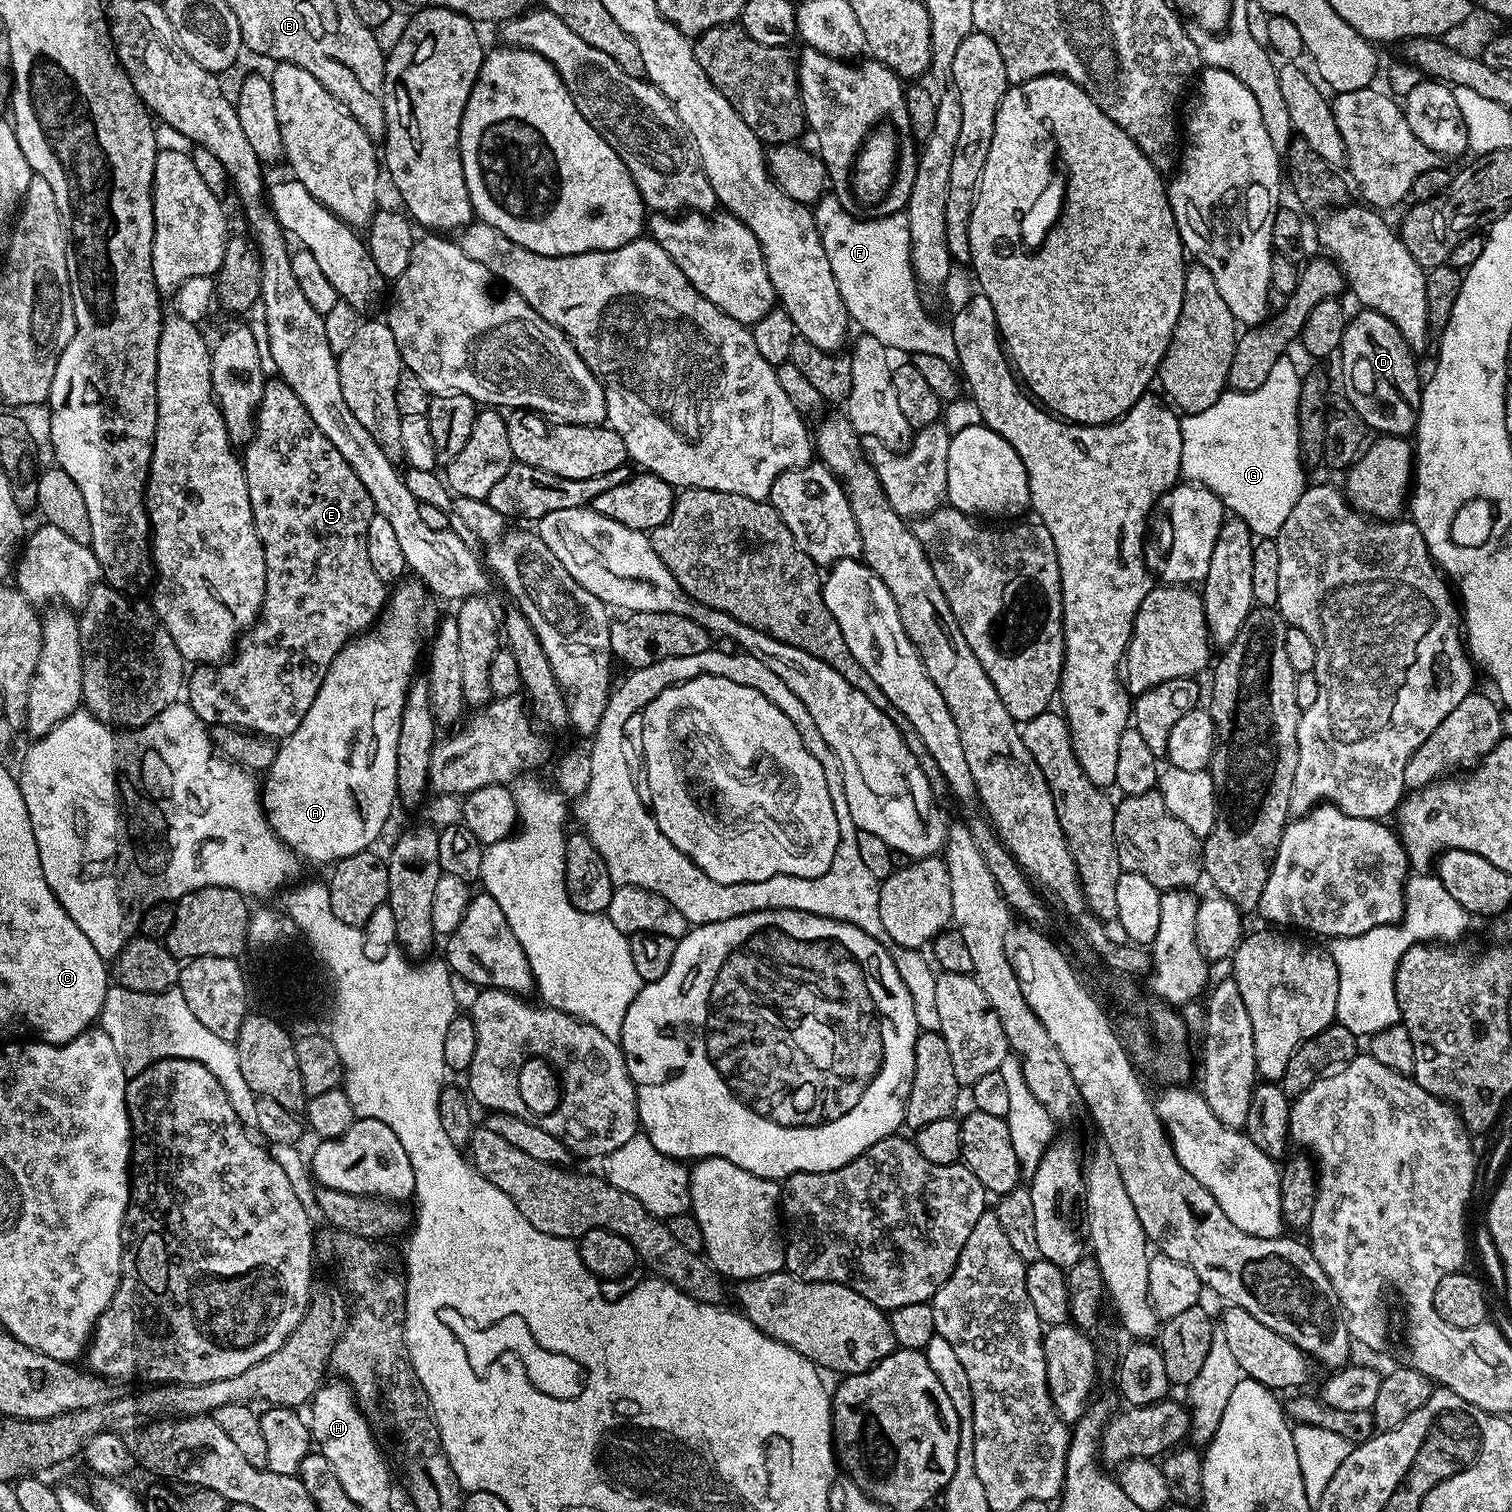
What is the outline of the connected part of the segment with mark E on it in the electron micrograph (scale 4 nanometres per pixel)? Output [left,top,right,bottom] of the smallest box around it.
[186,379,390,742]

